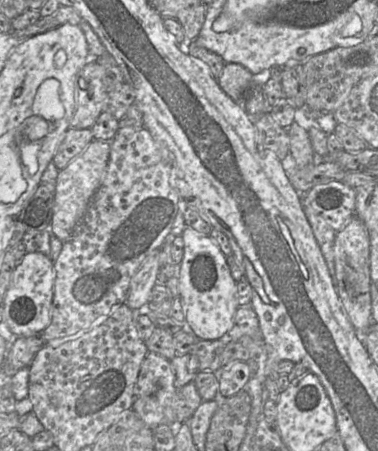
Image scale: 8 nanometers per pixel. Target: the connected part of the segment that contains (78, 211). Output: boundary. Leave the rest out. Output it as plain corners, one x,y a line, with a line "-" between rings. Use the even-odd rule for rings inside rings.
92,140
85,150
62,170
59,170
53,198
52,234
59,240
68,240
83,218
88,205
105,175
110,156
110,142

